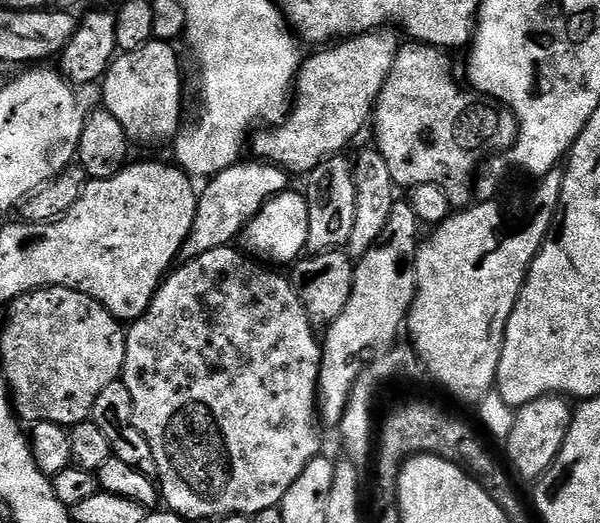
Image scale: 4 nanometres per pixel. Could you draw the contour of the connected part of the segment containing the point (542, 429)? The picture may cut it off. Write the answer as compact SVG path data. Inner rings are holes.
M548 392L515 409L513 431L509 431L509 435L505 438L505 445L507 445L507 457L511 460L512 467L521 476L538 479L553 463L553 459L557 457L565 443L565 435L571 426L573 405L570 403L572 404L558 392Z

